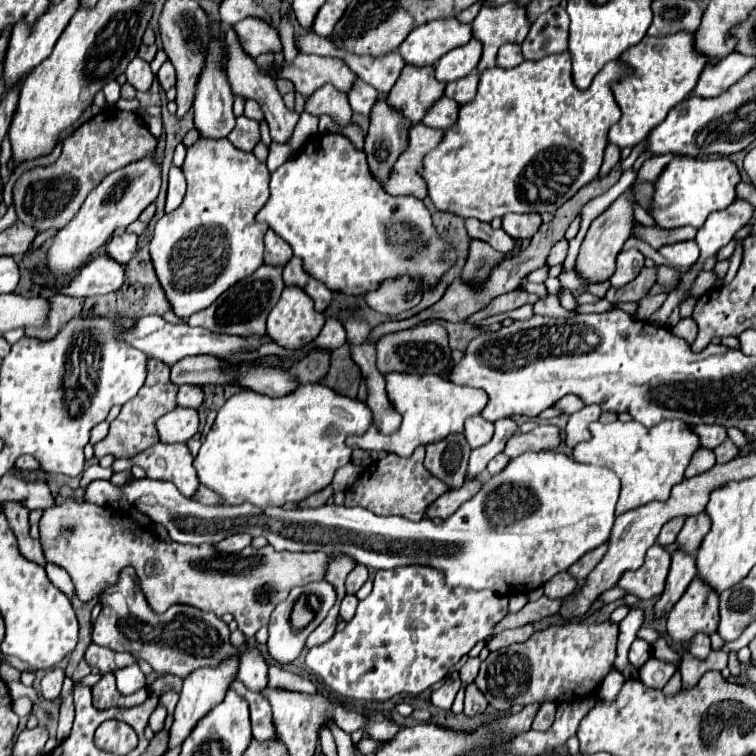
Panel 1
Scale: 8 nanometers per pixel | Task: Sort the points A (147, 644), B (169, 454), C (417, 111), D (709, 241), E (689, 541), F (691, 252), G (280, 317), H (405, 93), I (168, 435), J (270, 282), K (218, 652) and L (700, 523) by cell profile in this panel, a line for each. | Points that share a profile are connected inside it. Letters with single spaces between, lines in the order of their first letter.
A K
B
C H
D
E L
F
G
I
J

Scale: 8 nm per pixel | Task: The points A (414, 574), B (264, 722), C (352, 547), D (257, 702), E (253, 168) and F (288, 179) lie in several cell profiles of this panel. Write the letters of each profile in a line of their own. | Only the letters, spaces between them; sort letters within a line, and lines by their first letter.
A
B D
C
E
F

